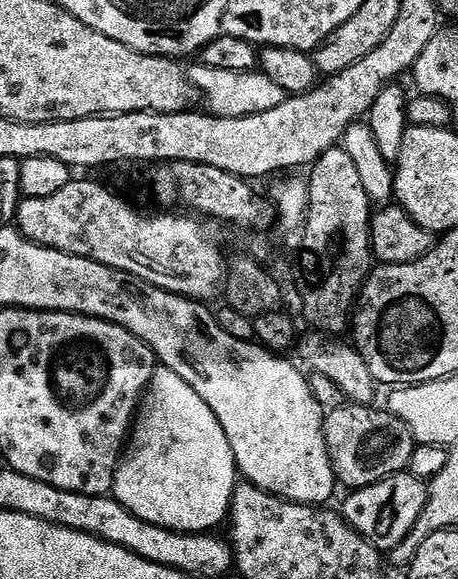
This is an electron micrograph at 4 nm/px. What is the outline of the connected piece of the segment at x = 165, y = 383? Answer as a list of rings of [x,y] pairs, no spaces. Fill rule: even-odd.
[[[155,369],[142,401],[138,403],[138,413],[114,474],[112,497],[148,524],[183,534],[201,534],[213,531],[213,526],[227,521],[230,501],[239,478],[228,436],[224,436],[224,428],[220,428],[220,420],[216,420],[212,408],[208,408],[208,404],[204,404],[194,389],[176,376],[176,372]]]

